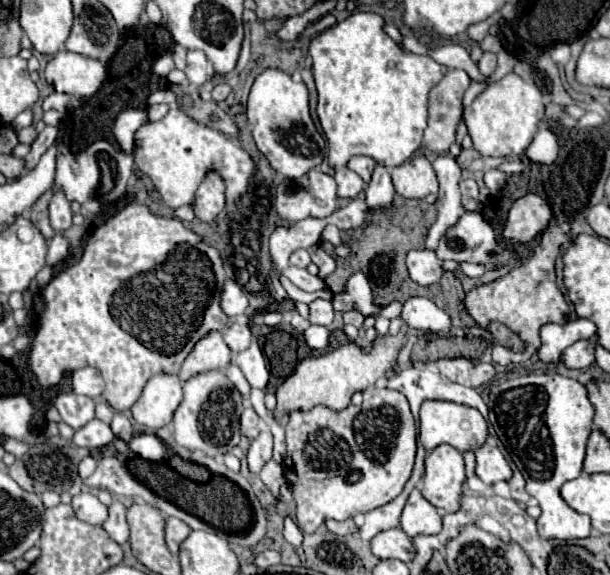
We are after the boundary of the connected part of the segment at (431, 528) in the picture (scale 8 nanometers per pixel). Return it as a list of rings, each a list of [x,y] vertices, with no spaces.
[[[417,488],[407,498],[407,504],[401,514],[401,528],[407,536],[417,534],[437,534],[441,530],[441,516],[437,508],[427,502]]]

